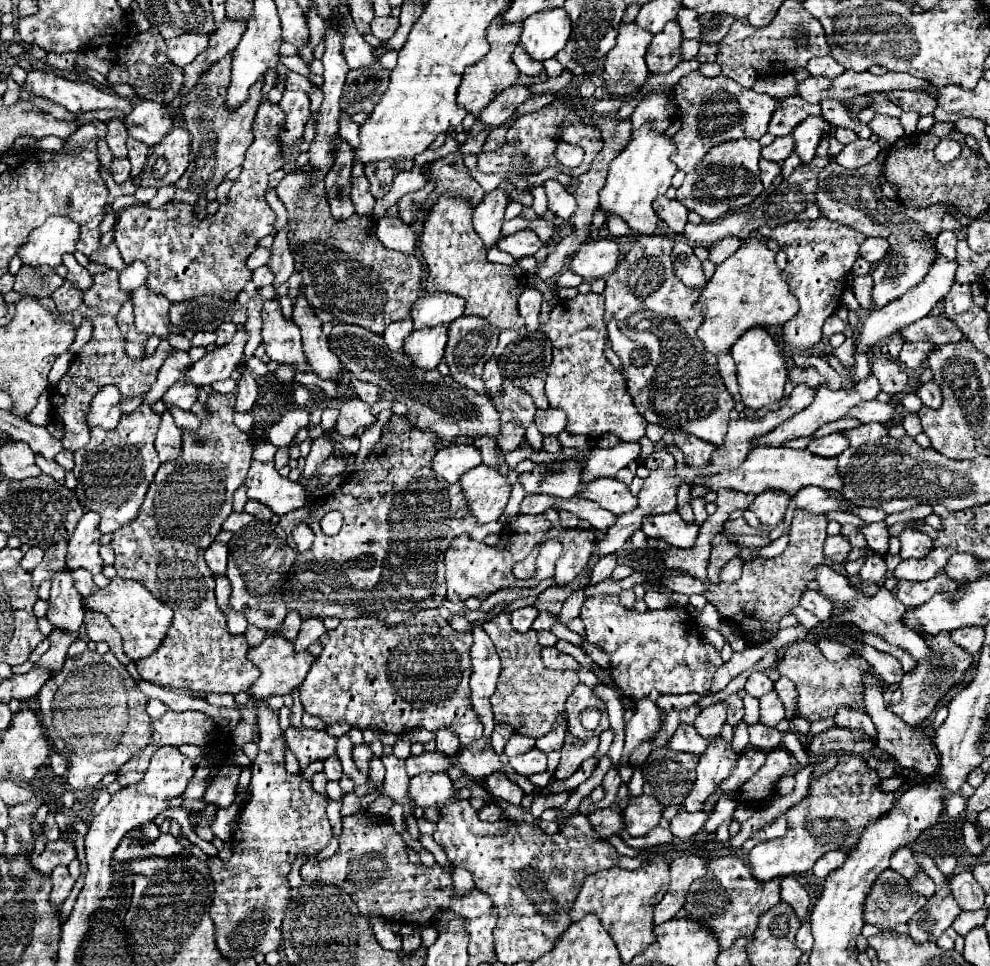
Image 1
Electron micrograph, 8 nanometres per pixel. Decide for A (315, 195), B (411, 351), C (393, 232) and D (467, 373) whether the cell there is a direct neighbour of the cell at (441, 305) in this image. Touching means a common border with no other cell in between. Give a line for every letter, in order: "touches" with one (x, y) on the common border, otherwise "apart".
A: touches (414, 302)
B: touches (430, 326)
C: apart
D: touches (455, 318)

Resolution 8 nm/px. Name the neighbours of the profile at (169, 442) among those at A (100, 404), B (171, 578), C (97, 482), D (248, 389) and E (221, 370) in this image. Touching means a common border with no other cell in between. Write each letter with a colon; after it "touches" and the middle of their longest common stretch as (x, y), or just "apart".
A: apart
B: touches (179, 451)
C: touches (155, 439)
D: apart
E: apart

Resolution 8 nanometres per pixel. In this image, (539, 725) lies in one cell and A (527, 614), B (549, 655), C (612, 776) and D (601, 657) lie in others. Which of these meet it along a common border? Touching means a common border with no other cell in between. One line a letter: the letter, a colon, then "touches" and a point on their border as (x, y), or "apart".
A: touches (515, 629)
B: touches (553, 668)
C: apart
D: apart

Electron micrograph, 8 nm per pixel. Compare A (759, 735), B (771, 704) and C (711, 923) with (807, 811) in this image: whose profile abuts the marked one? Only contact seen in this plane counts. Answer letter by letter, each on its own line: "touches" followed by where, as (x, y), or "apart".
A: apart
B: apart
C: touches (753, 875)

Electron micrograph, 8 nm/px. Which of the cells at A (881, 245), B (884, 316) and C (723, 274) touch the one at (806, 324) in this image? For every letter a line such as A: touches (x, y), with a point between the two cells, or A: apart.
A: touches (860, 246)
B: apart
C: touches (791, 294)

